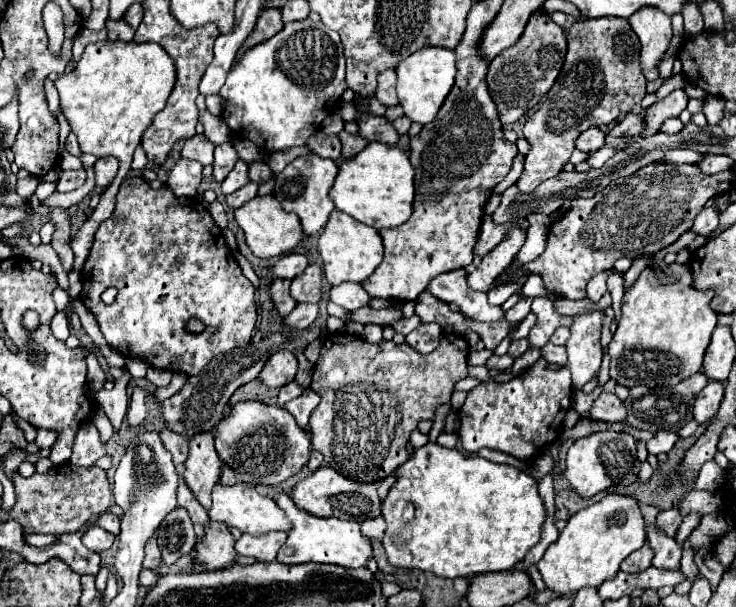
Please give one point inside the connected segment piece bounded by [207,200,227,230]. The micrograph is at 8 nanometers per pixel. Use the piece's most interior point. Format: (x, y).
(217, 211)

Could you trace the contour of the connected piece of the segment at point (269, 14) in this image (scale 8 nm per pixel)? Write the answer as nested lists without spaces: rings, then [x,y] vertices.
[[[271,8],[271,10],[263,10],[257,18],[257,24],[253,28],[253,32],[249,34],[249,38],[243,42],[243,50],[249,50],[265,40],[269,40],[271,36],[275,36],[279,30],[283,28],[283,22],[281,22],[281,16],[279,16],[279,10]]]

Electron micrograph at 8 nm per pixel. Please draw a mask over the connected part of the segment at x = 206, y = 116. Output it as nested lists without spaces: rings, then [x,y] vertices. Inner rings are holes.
[[[199,94],[197,96],[197,106],[201,112],[199,122],[205,126],[205,136],[213,142],[213,144],[221,144],[221,142],[229,142],[231,140],[231,130],[223,120],[217,120],[217,116],[211,116],[205,108],[205,96]]]

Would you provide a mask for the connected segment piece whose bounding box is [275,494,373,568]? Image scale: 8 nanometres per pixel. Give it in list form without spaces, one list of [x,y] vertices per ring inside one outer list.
[[[277,494],[275,502],[279,502],[279,508],[283,508],[287,518],[293,522],[293,530],[289,532],[285,546],[281,548],[281,552],[277,556],[279,562],[283,562],[283,564],[317,562],[317,564],[337,564],[337,566],[345,566],[345,568],[365,568],[367,562],[373,558],[371,540],[361,534],[359,522],[311,516],[311,514],[299,510],[287,494]]]

